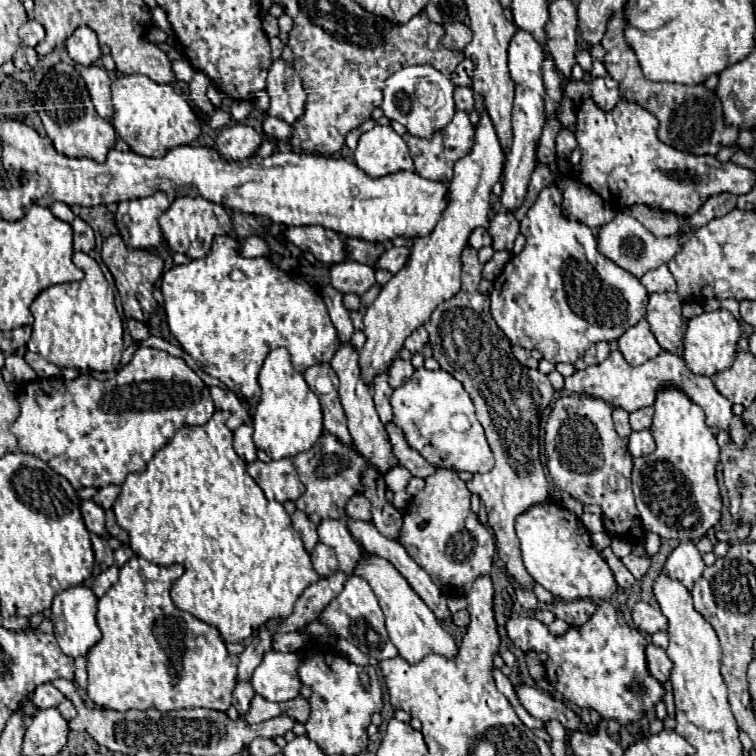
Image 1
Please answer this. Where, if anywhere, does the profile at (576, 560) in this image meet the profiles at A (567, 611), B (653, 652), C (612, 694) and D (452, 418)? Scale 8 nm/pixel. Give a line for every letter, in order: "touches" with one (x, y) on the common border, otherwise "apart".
A: touches (576, 599)
B: apart
C: touches (605, 599)
D: apart

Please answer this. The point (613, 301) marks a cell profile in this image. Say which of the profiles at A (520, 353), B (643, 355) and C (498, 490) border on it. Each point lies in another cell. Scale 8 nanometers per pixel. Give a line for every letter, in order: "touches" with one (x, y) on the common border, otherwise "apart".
A: touches (522, 346)
B: touches (628, 328)
C: touches (496, 322)

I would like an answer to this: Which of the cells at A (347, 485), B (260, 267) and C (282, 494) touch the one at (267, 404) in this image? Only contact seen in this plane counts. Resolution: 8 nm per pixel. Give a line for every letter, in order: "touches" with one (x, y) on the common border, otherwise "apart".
A: touches (307, 449)
B: touches (262, 366)
C: touches (281, 459)

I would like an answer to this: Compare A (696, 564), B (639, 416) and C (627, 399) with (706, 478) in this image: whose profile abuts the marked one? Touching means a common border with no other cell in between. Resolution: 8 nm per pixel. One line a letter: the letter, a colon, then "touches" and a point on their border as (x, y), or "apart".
A: touches (688, 541)
B: touches (652, 417)
C: touches (688, 399)

